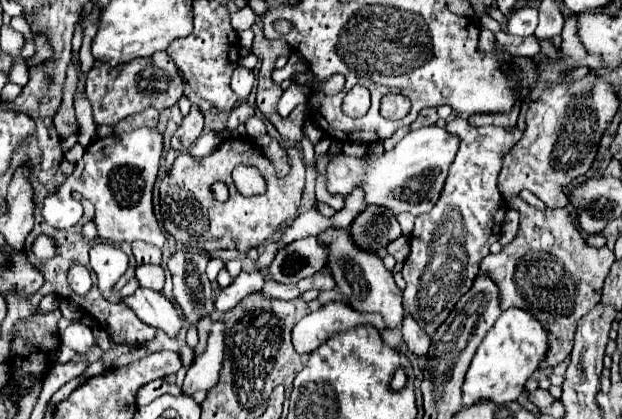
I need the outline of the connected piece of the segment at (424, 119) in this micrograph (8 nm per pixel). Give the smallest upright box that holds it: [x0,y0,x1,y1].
[409,108,437,130]

